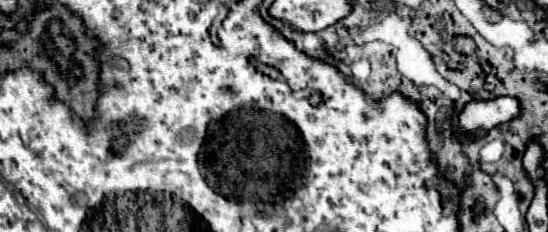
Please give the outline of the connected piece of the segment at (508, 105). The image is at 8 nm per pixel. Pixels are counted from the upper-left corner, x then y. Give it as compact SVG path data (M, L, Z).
M497 97L491 101L471 101L459 113L459 125L473 137L481 137L491 127L517 119L521 115L519 99Z

